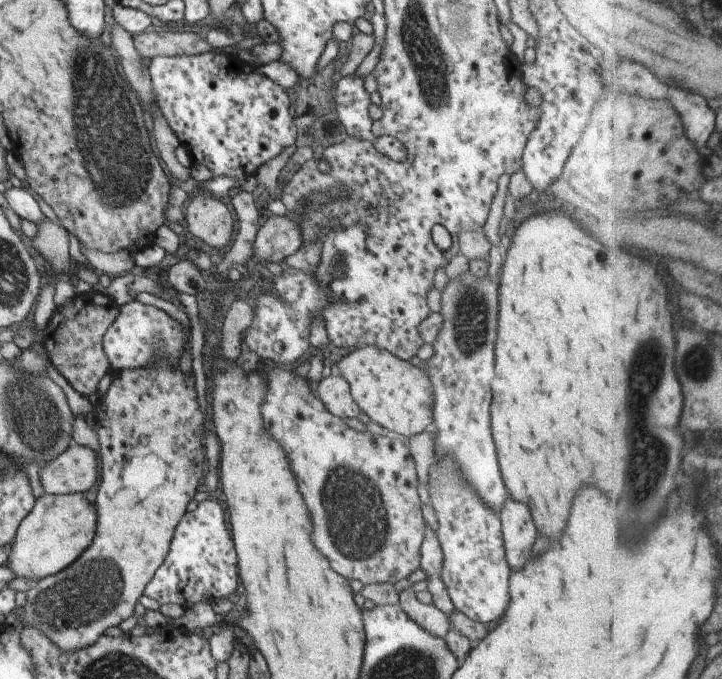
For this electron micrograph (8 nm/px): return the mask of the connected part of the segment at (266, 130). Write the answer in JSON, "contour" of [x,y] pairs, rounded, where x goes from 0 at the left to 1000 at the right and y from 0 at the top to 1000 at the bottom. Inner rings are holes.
{"contour":[[[281,77],[276,81],[249,81],[248,84],[213,84],[209,87],[206,97],[206,110],[209,112],[209,122],[215,144],[220,150],[222,159],[235,184],[235,189],[244,196],[252,214],[259,218],[260,227],[267,233],[269,239],[276,239],[287,244],[299,259],[320,259],[321,262],[343,262],[352,259],[353,253],[368,242],[371,236],[385,230],[393,218],[404,215],[413,209],[413,187],[407,183],[407,168],[404,163],[403,135],[395,134],[389,127],[378,122],[366,108],[361,108],[356,100],[352,100],[343,93],[330,88],[320,81],[306,81],[296,77]]]}

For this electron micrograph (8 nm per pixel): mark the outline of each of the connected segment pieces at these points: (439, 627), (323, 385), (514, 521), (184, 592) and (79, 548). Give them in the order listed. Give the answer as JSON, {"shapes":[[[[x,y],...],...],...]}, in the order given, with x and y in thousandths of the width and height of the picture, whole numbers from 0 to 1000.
{"shapes":[[[[571,865],[553,873],[557,898],[561,898],[569,912],[573,912],[587,928],[596,929],[608,938],[616,938],[625,923],[620,906],[615,904],[604,891],[582,887]]],[[[474,552],[447,557],[436,580],[460,610],[472,617],[499,613],[499,599],[488,586],[482,561]]],[[[704,730],[694,745],[691,761],[705,835],[709,839],[709,834],[712,837],[726,834],[729,825],[734,822],[734,813],[737,813],[737,804],[745,786],[734,748]]],[[[298,733],[280,738],[271,751],[259,754],[247,775],[224,834],[199,865],[198,875],[219,890],[249,890],[262,897],[274,888],[288,888],[321,878],[330,866],[331,837],[324,798],[313,769],[310,751]]],[[[119,726],[60,729],[25,773],[12,823],[6,832],[11,832],[22,850],[53,854],[68,850],[94,837],[125,804],[133,779],[134,745],[123,738]]]]}

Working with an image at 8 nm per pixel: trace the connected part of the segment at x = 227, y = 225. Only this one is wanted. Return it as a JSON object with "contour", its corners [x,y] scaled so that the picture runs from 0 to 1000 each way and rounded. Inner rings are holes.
{"contour":[[[270,283],[256,305],[260,339],[288,362],[306,367],[321,351],[324,321],[305,292],[288,283]]]}

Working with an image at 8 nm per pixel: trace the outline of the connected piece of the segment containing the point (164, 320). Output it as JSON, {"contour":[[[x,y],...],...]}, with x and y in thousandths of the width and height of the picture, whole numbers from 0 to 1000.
{"contour":[[[190,442],[166,451],[158,477],[145,486],[143,495],[145,523],[162,549],[168,545],[212,538],[222,526],[235,532],[237,538],[247,538],[252,513],[255,513],[255,492],[249,477],[229,458]]]}

